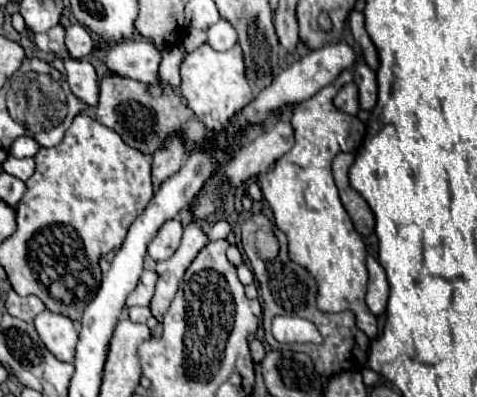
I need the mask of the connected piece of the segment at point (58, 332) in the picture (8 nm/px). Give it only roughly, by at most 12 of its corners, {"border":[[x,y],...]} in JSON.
{"border":[[44,310],[34,324],[60,362],[74,362],[78,332],[70,318]]}

